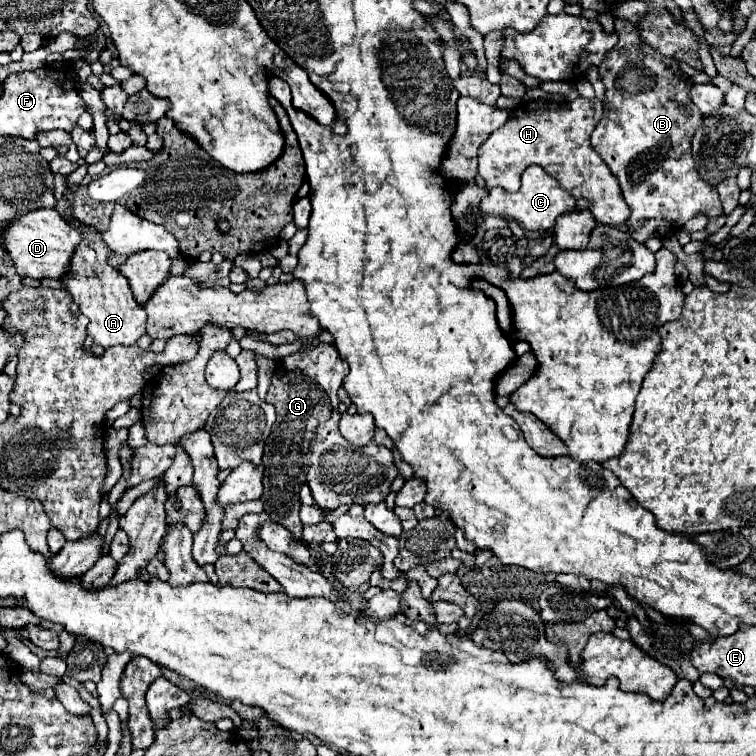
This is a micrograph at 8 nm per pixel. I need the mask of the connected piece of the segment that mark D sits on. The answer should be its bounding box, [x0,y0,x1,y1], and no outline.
[3,208,81,280]

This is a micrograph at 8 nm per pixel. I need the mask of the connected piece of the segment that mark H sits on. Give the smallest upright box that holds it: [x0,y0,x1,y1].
[479,98,631,226]

